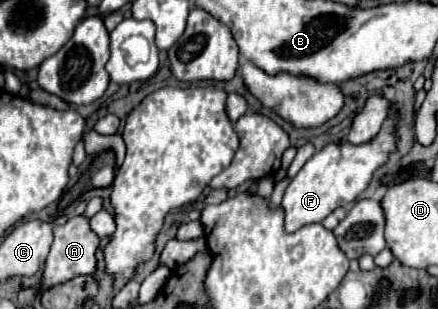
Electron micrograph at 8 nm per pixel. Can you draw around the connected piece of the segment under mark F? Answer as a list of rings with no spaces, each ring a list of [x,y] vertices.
[[[388,118],[382,124],[380,134],[370,142],[370,144],[360,144],[352,146],[348,142],[342,144],[328,144],[320,152],[316,152],[304,166],[302,170],[290,180],[284,198],[282,198],[282,210],[286,214],[284,220],[284,230],[286,232],[296,232],[298,228],[306,224],[316,224],[322,222],[332,210],[338,206],[348,206],[350,202],[356,200],[356,196],[368,186],[374,170],[386,162],[388,154],[396,148],[396,138],[394,138],[394,118]]]

